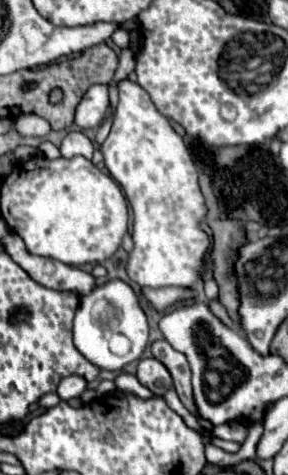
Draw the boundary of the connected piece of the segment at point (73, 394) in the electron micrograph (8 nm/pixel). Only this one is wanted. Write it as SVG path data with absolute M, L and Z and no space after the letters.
M67 376L59 382L57 386L57 394L61 400L71 400L71 398L77 398L83 390L87 388L87 382L83 378L77 378L77 376Z

